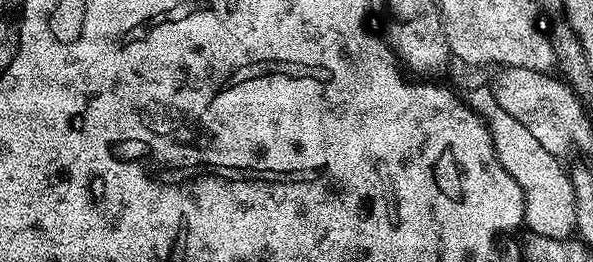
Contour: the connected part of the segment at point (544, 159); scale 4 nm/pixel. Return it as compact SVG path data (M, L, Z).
M480 85L468 96L470 108L488 125L493 136L494 149L501 165L520 185L525 195L524 223L533 236L569 240L576 231L575 193L572 178L561 165L512 115L501 107L493 88Z

